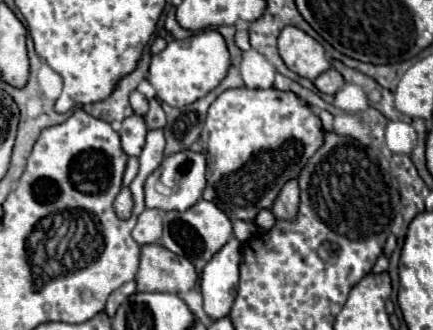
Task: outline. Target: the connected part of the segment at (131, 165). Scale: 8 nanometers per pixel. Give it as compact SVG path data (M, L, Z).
M129 158L127 168L125 168L125 176L123 176L123 186L129 186L133 182L133 178L139 172L139 160L137 158Z

